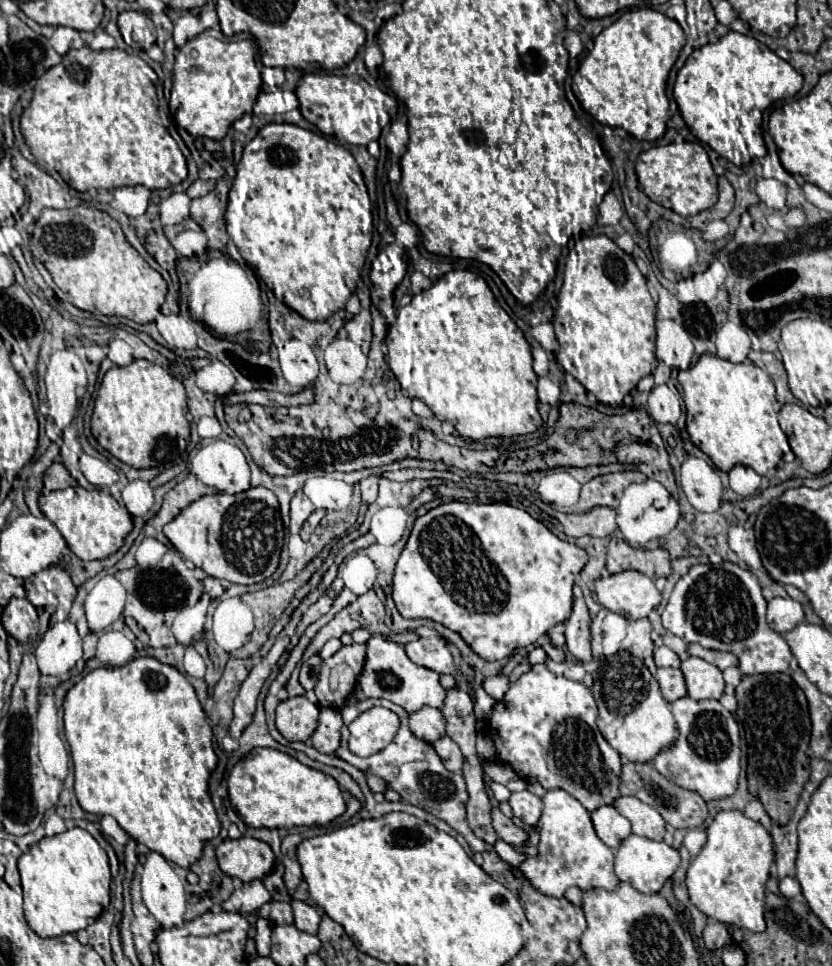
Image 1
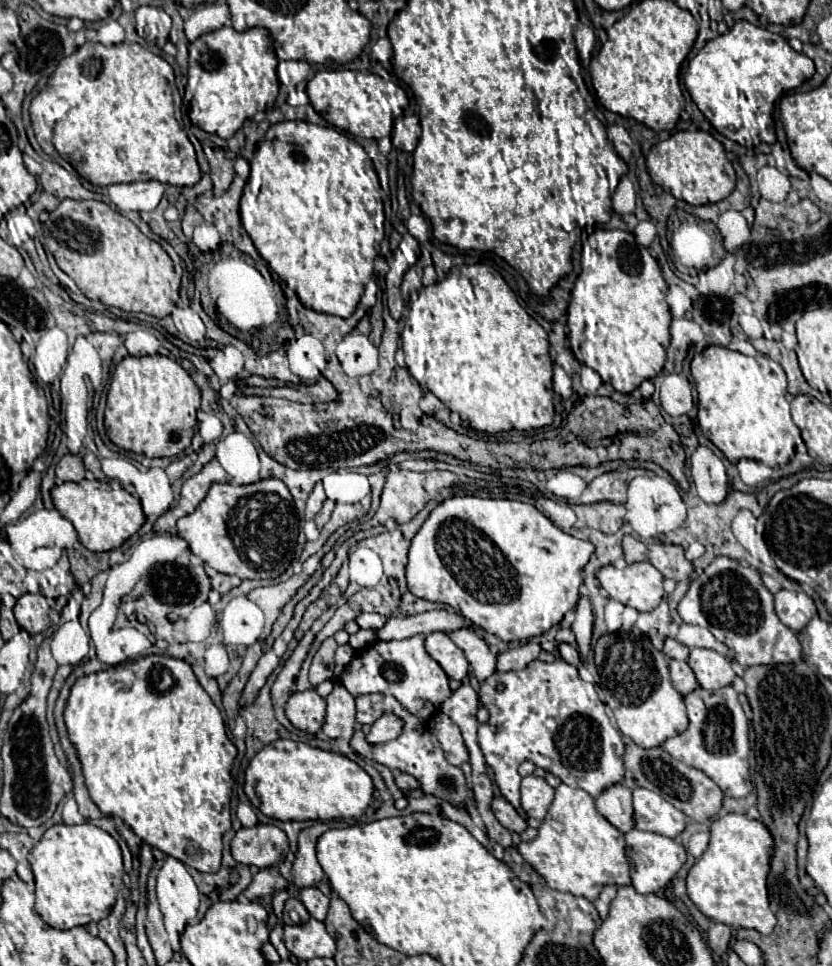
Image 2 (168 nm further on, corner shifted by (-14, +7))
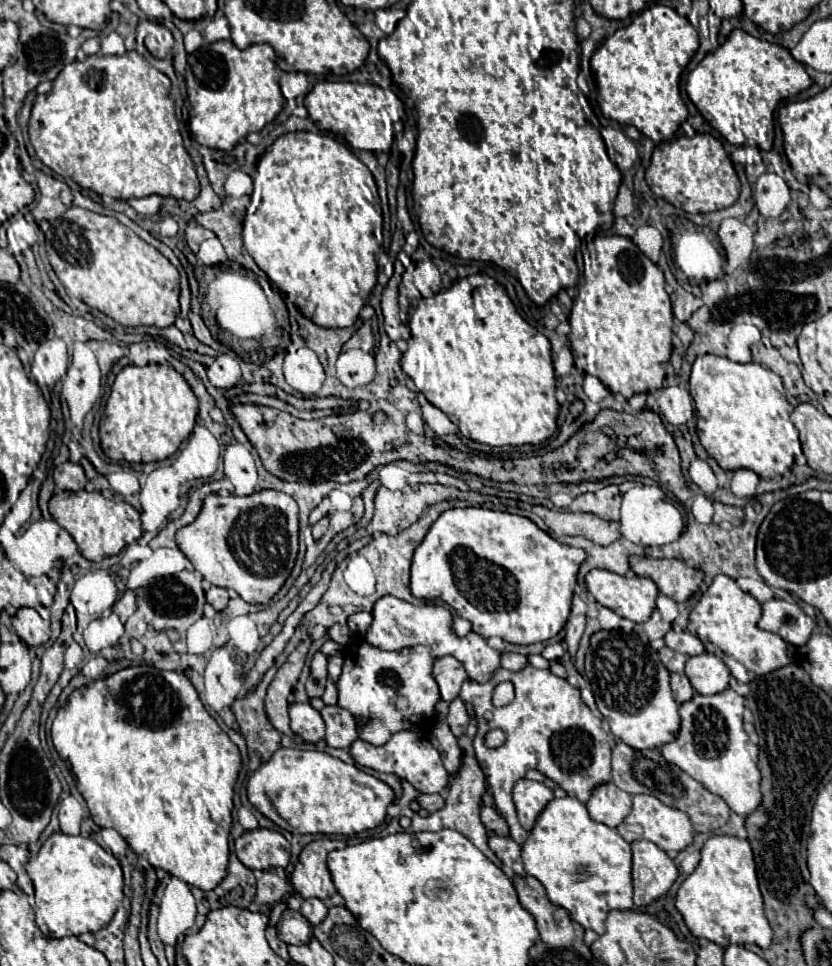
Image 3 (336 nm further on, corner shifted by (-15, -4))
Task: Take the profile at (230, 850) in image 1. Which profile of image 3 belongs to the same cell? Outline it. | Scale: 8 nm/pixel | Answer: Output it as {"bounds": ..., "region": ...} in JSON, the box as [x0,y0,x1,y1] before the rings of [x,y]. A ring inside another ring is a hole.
{"bounds":[235,828,289,870],"region":[[[257,828],[235,840],[235,854],[249,870],[273,870],[289,864],[289,842],[281,832]]]}

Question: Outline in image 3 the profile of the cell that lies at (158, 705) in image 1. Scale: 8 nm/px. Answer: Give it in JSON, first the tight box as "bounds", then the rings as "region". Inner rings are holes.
{"bounds":[51,666,241,890],"region":[[[131,666],[125,670],[119,670],[107,678],[95,680],[87,686],[77,688],[67,704],[59,708],[53,726],[51,726],[51,738],[53,744],[59,752],[59,756],[71,766],[71,772],[75,774],[77,780],[77,790],[87,802],[87,808],[91,812],[91,818],[95,820],[97,826],[101,828],[115,828],[133,848],[133,852],[141,854],[143,858],[149,860],[151,866],[163,868],[171,876],[177,876],[179,880],[197,886],[201,890],[213,890],[223,876],[227,874],[227,860],[229,860],[229,832],[231,832],[231,810],[233,810],[233,788],[235,780],[241,768],[241,758],[239,758],[239,748],[229,740],[229,736],[219,728],[215,718],[205,710],[201,704],[197,690],[189,682],[189,678],[181,672],[165,672],[157,670],[153,666]]]}

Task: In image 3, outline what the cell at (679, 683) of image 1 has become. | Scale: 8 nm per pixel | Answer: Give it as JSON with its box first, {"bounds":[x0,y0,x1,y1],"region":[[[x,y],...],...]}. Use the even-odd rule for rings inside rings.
{"bounds":[671,674,695,704],"region":[[[671,674],[671,688],[673,688],[673,696],[679,704],[691,700],[695,694],[695,690],[685,674]]]}

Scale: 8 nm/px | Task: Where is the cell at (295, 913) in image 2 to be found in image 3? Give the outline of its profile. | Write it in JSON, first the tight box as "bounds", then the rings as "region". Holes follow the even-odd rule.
{"bounds":[277,910,311,944],"region":[[[285,910],[277,924],[279,938],[285,944],[307,944],[311,940],[311,924],[293,910]]]}

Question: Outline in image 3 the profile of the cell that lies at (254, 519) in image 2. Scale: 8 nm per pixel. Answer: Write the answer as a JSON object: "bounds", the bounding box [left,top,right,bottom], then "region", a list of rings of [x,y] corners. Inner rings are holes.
{"bounds":[175,490,297,604],"region":[[[259,490],[243,498],[209,494],[197,520],[177,530],[175,542],[205,580],[235,590],[249,604],[267,604],[293,570],[297,534],[295,500],[277,490]]]}

